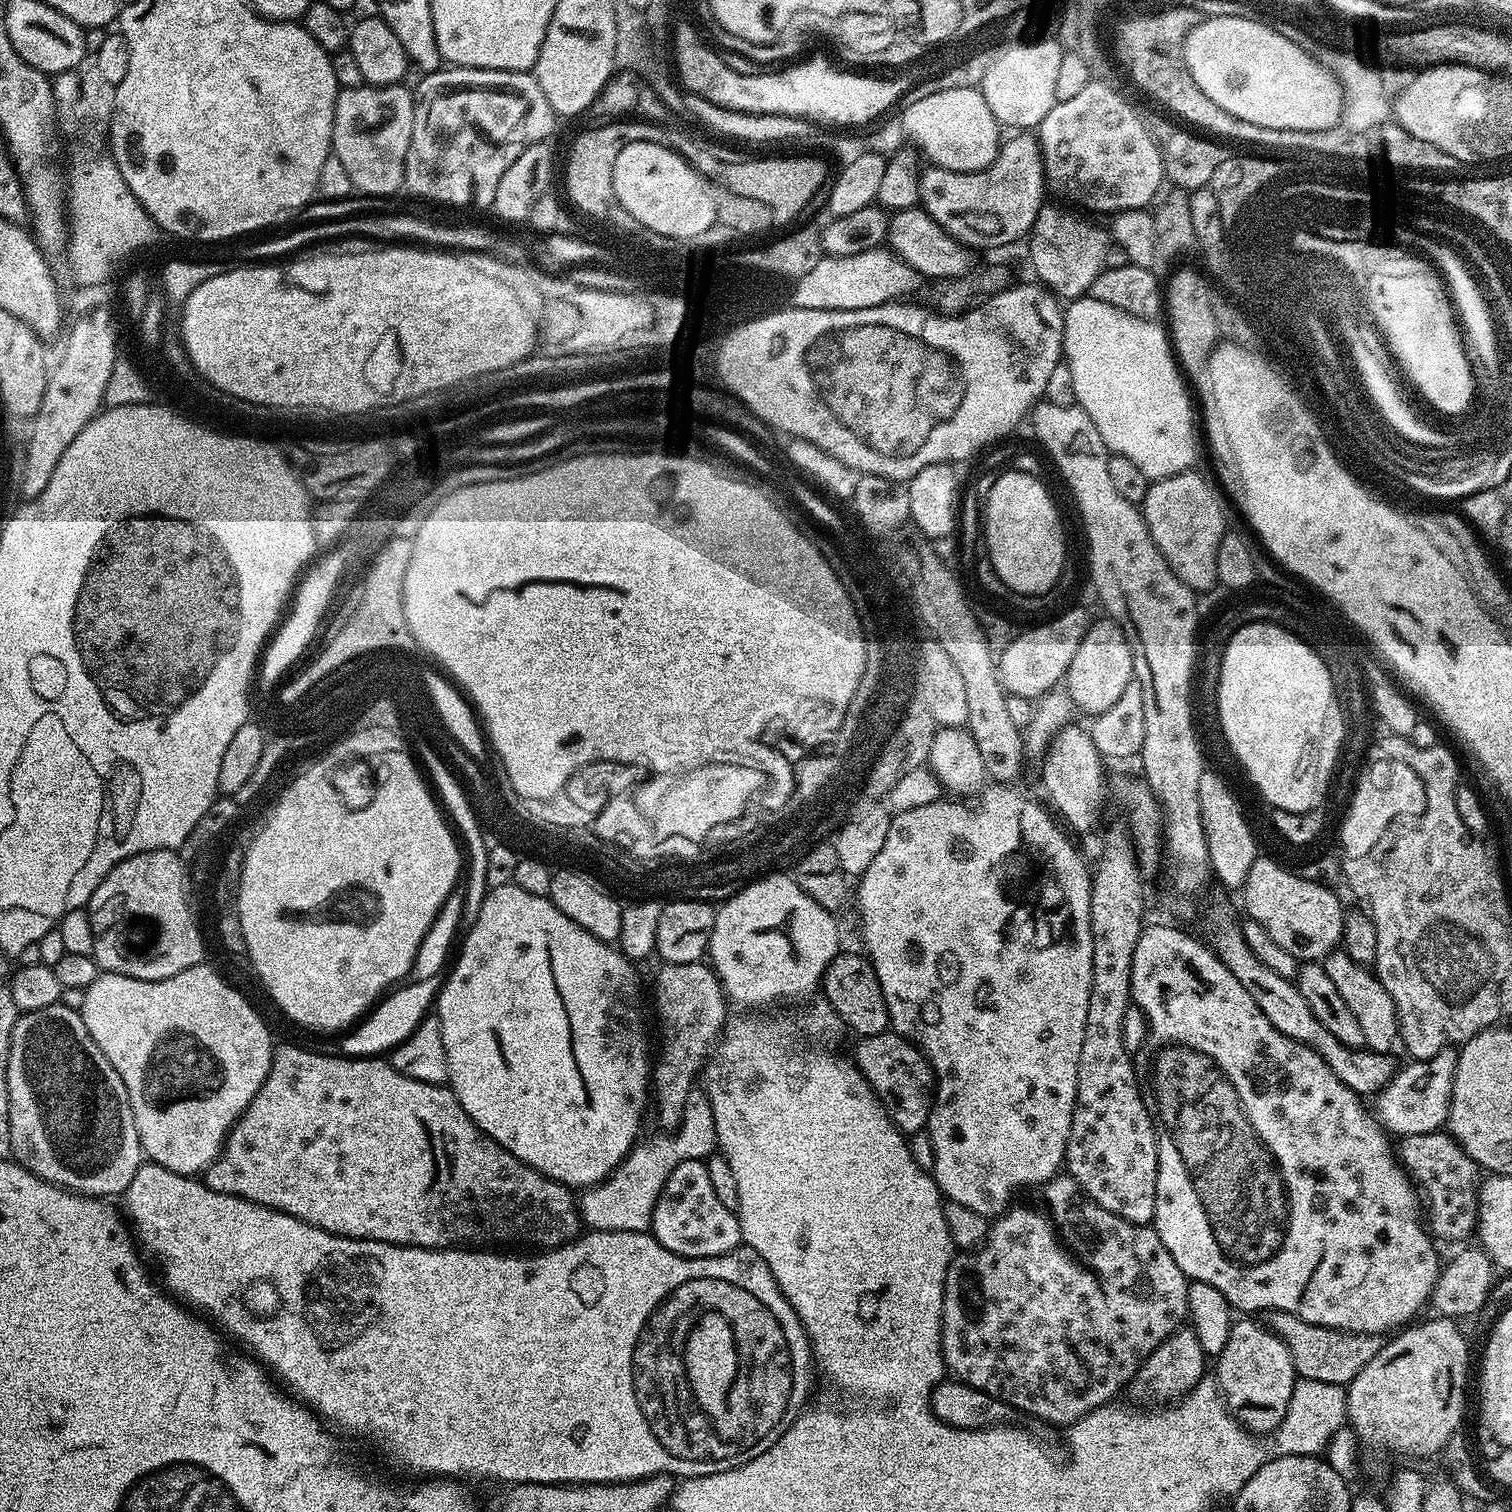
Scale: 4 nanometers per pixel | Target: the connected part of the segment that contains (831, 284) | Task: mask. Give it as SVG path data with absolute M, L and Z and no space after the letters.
M881 246L863 251L862 254L846 256L823 255L818 265L810 274L799 277L795 284L789 303L791 307L802 309L866 309L891 303L904 298L910 292L918 291L924 277L910 267L891 249Z

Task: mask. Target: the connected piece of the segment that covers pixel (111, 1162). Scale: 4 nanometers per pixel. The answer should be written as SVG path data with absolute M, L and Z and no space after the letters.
M58 1003L46 1006L46 1010L17 1015L8 1055L8 1101L11 1155L39 1180L97 1198L119 1197L134 1182L142 1149L130 1098L118 1070L110 1066L106 1054L98 1050L98 1042L90 1038L79 1011Z

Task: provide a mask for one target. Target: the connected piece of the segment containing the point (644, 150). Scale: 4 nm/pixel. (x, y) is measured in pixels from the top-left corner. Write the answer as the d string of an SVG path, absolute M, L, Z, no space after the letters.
M634 142L626 145L614 162L612 181L618 202L638 218L649 233L692 242L717 223L718 200L712 197L710 184L667 144Z

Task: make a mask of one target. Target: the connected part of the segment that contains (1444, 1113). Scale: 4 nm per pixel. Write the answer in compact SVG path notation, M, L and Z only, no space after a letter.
M1450 1047L1442 1049L1429 1060L1412 1060L1397 1071L1387 1086L1375 1093L1374 1115L1384 1125L1385 1132L1401 1138L1439 1132L1447 1125L1457 1055L1457 1049Z

